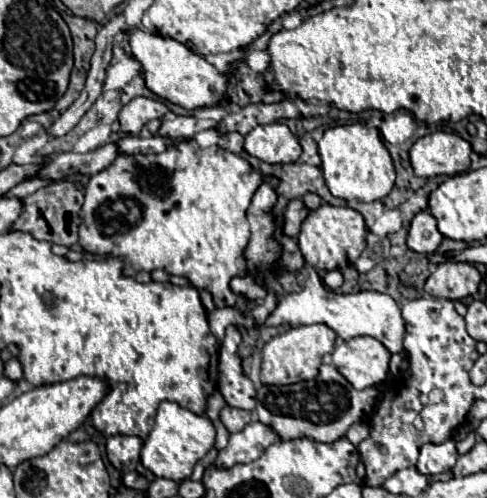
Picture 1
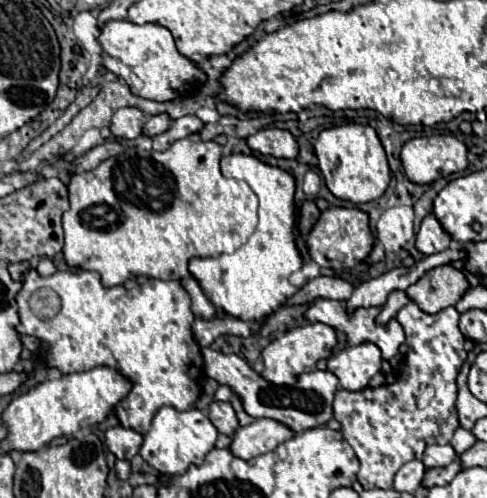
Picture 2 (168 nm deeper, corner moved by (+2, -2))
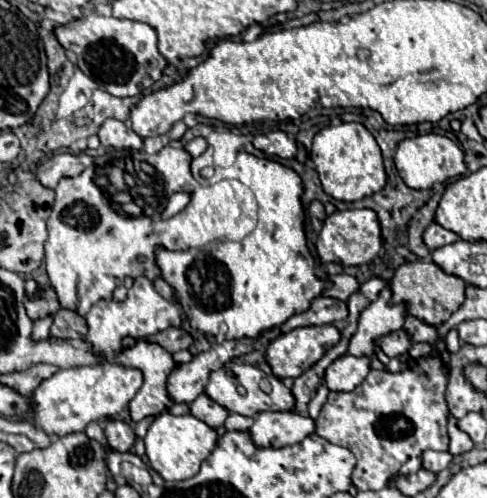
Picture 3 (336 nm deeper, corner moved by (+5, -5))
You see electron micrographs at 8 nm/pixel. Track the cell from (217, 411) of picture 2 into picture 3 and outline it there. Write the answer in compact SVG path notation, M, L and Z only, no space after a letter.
M200 394L192 404L190 404L190 414L196 416L198 420L206 422L212 428L218 428L224 424L224 420L228 418L228 410L224 410L224 406L220 406L218 402L214 402L212 398L208 398L206 394Z

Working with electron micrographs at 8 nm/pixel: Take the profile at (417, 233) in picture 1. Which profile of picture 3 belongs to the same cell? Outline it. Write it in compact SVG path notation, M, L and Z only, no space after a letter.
M432 222L426 230L424 230L424 244L430 248L430 250L436 250L440 246L446 246L446 244L452 244L456 242L458 236L446 228L442 228L440 224Z

